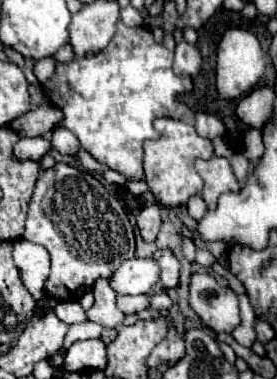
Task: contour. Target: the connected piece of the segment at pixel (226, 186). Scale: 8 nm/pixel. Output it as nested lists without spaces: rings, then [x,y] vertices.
[[[212,157],[212,159],[198,159],[196,163],[198,173],[204,179],[202,197],[208,205],[208,209],[216,209],[216,201],[222,193],[238,191],[240,185],[234,177],[234,171],[230,167],[230,161],[226,157]]]

